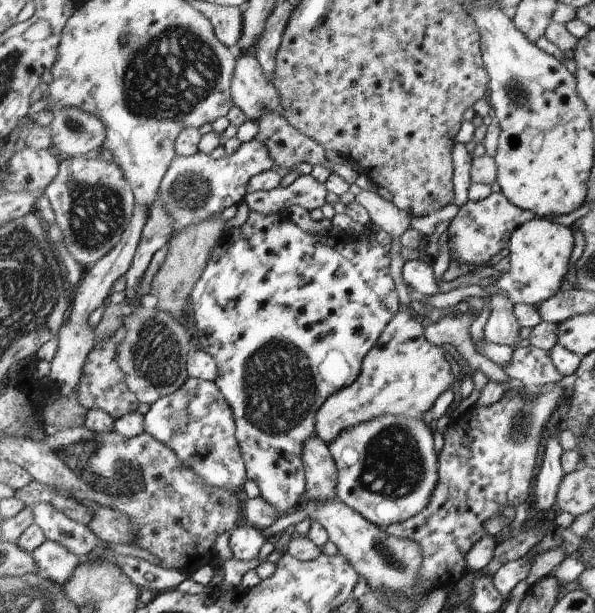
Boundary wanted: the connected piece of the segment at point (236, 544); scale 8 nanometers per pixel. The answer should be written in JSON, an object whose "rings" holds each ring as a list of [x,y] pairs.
{"rings":[[[241,522],[230,535],[230,549],[236,560],[248,562],[258,558],[267,540],[260,530]]]}

